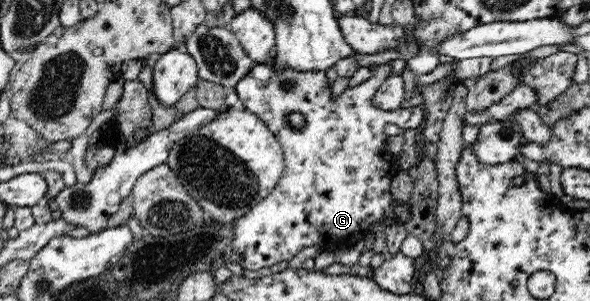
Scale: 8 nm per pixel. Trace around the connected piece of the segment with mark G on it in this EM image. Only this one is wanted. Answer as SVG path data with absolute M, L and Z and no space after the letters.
M276 52L269 55L269 59L261 61L261 63L253 63L253 67L249 69L247 73L236 85L235 90L241 104L240 108L249 111L257 115L271 130L274 137L279 142L279 146L282 147L283 154L285 155L285 169L277 185L273 188L273 191L262 199L255 207L243 217L239 218L235 222L234 228L234 238L232 241L232 248L235 253L241 255L242 260L240 265L242 268L249 269L249 271L257 271L265 267L271 267L271 265L276 265L280 263L287 263L291 257L295 257L301 249L304 247L309 247L309 245L319 245L321 250L333 250L339 249L340 246L345 246L347 244L355 244L357 241L361 241L369 233L369 229L372 225L385 219L385 221L393 222L397 220L398 222L404 222L409 220L409 211L406 204L397 203L397 206L391 204L393 203L393 197L389 194L389 183L391 179L397 173L397 168L393 161L393 155L388 151L386 147L386 138L388 135L385 134L384 129L388 124L396 124L403 129L419 129L422 122L424 121L424 109L422 107L407 109L403 113L393 112L393 111L383 111L375 105L373 105L373 97L377 92L377 89L385 82L385 79L392 73L391 67L387 64L381 64L376 66L375 74L371 79L357 85L357 87L348 87L341 95L334 95L332 91L333 83L328 82L325 69L309 69L309 71L295 71L292 67L283 67L283 69L278 69L274 66L274 57Z

